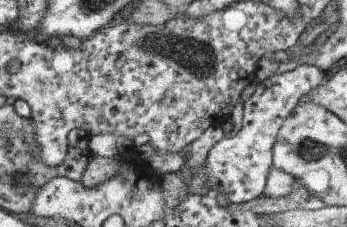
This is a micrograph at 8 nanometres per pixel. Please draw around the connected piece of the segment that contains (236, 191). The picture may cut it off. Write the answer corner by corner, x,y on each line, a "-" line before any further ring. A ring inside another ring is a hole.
301,64
292,71
277,73
257,85
254,94
244,103
241,130
233,136
223,137
209,151
205,178
210,194
225,194
235,204
245,204
264,194
272,167
272,148
279,128
297,106
301,96
321,85
329,74
313,64

